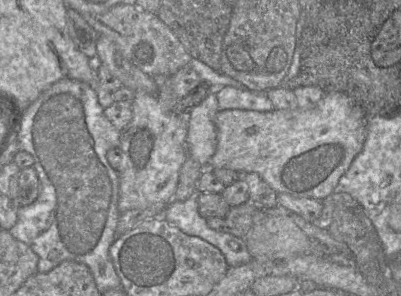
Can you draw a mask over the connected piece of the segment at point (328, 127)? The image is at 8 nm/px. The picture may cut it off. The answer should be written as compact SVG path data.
M325 92L313 107L307 109L218 111L214 123L217 130L217 147L207 168L227 168L238 173L255 172L276 193L314 198L319 201L329 199L335 192L340 177L362 150L367 132L367 116L364 109L342 92Z

